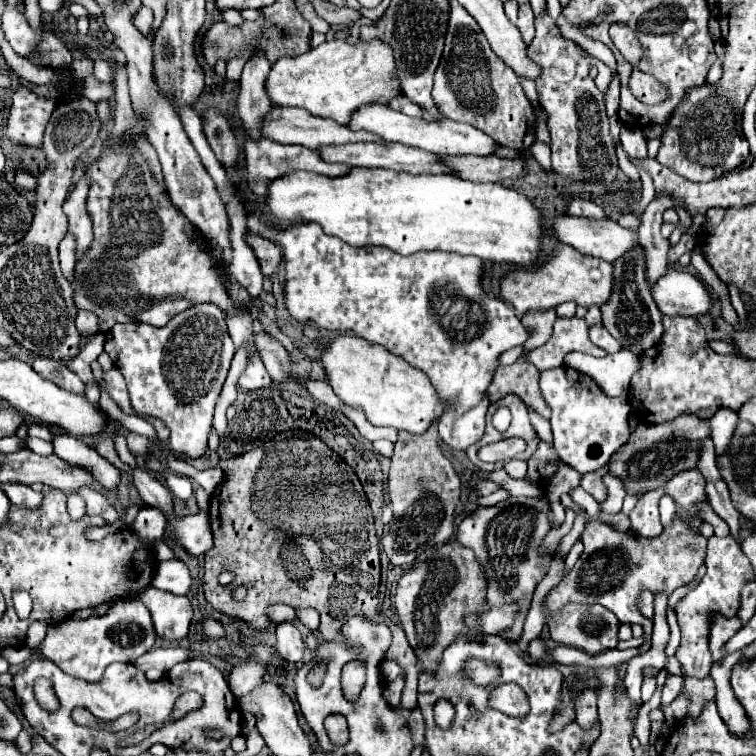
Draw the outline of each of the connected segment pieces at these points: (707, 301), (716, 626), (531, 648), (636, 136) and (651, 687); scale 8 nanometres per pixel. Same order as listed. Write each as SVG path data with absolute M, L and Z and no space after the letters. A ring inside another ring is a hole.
M674 268L652 286L652 296L658 310L666 316L700 316L712 304L710 294L696 276Z
M714 614L710 620L710 652L716 656L716 660L722 660L726 654L722 654L722 644L730 640L740 630L738 618L720 618L720 614Z
M532 640L532 642L528 644L528 652L530 652L530 656L532 656L534 662L540 662L540 660L546 658L548 648L542 644L542 640Z
M624 124L620 130L620 140L630 158L648 158L646 138L642 136L640 128L631 128Z
M644 676L641 688L641 700L644 703L648 702L656 691L656 678L653 676Z

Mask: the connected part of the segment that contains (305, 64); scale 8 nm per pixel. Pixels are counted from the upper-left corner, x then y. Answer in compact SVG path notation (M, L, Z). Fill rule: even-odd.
M338 38L328 40L300 56L280 58L270 68L264 86L272 104L304 108L314 116L330 118L338 124L350 122L350 114L362 104L388 104L388 100L398 94L392 48L380 40L370 44L360 40L356 46L352 46Z

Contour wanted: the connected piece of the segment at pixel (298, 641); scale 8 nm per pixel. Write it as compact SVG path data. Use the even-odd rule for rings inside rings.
M282 622L276 628L276 654L290 662L296 664L302 660L302 654L306 650L302 632L292 624L292 622Z

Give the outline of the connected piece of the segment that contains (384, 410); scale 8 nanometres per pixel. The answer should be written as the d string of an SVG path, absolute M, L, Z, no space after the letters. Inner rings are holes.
M340 334L320 346L320 360L334 394L344 404L362 408L374 426L392 426L396 430L424 434L430 422L438 420L442 414L442 402L430 378L378 344L350 334Z

